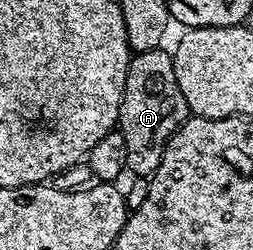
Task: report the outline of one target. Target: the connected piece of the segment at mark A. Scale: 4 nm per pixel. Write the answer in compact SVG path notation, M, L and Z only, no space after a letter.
M161 46L150 52L135 54L128 65L128 77L124 81L124 97L120 101L117 130L122 132L126 146L126 171L134 177L149 177L160 165L160 157L164 157L164 149L168 141L176 133L181 123L190 115L188 105L184 101L184 93L180 93L180 85L176 81L174 57L169 50Z

